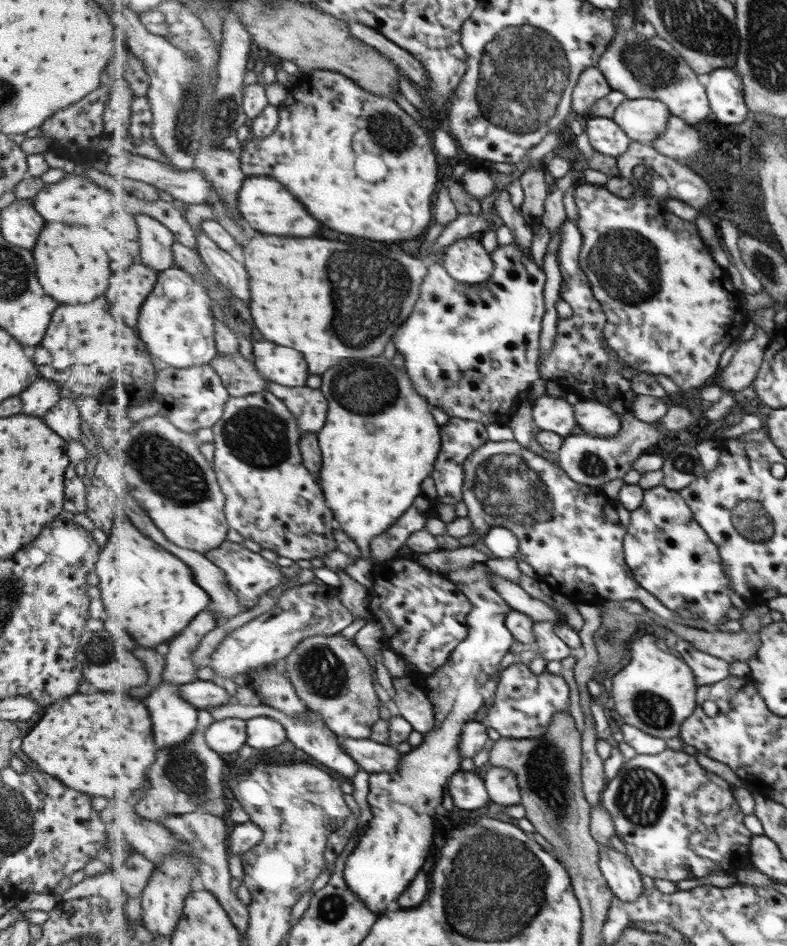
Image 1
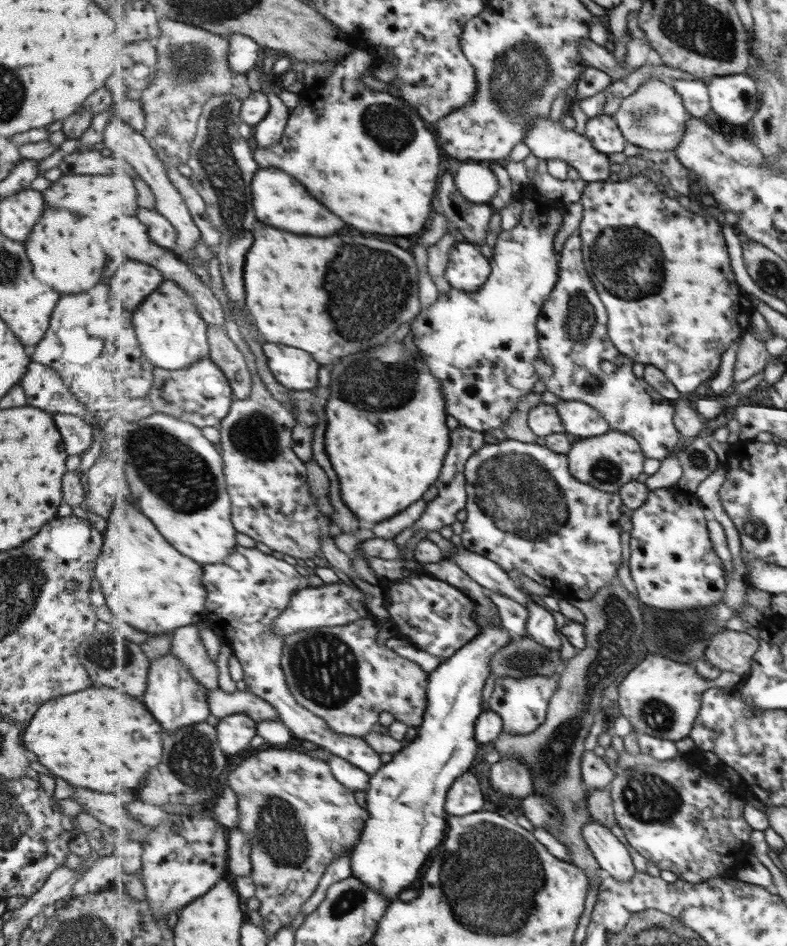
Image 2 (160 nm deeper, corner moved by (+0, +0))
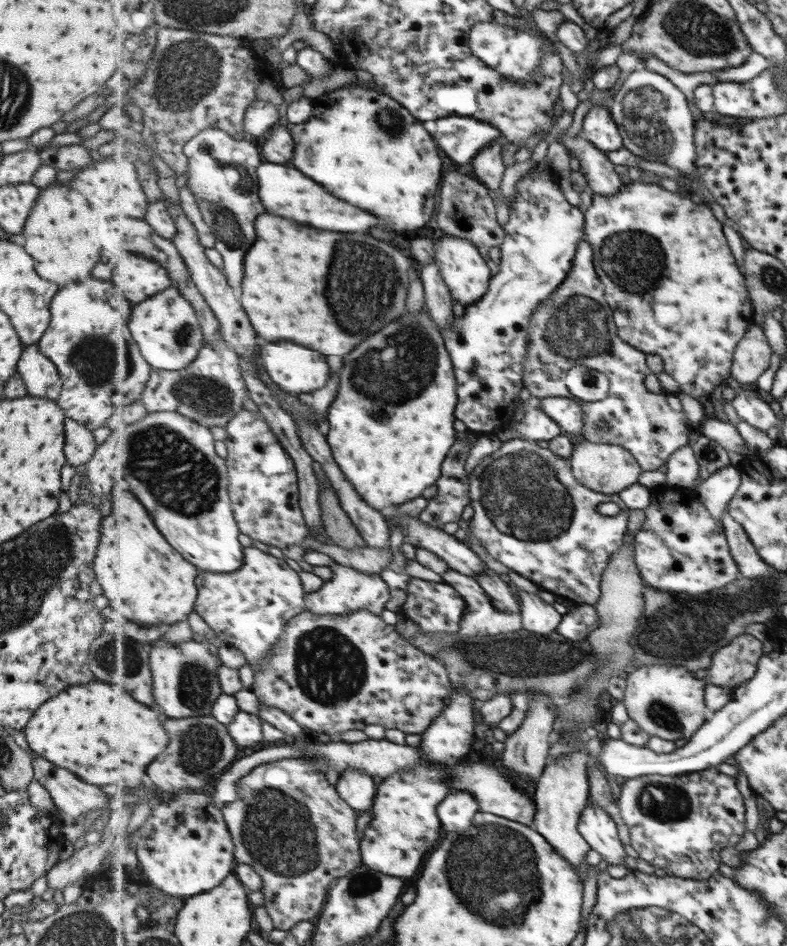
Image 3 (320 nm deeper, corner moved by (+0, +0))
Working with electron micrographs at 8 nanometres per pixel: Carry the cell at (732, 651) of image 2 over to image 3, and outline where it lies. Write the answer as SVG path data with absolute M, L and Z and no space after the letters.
M745 633L734 638L712 655L706 684L737 688L757 674L763 655L763 642L755 636Z

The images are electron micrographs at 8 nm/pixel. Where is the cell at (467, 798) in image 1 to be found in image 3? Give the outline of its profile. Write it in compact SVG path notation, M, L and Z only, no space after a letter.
M467 791L453 792L438 807L438 815L441 816L447 832L449 830L457 830L457 832L469 830L477 812L479 812L477 799Z

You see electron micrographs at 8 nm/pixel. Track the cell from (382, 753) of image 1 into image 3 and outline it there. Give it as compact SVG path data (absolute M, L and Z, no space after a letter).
M255 547L245 548L246 561L243 566L229 574L202 572L197 578L198 602L195 611L207 622L214 631L218 642L240 648L247 657L248 664L254 672L262 671L269 664L270 648L278 643L286 630L287 623L294 616L307 611L306 593L299 574L284 558L271 556Z

